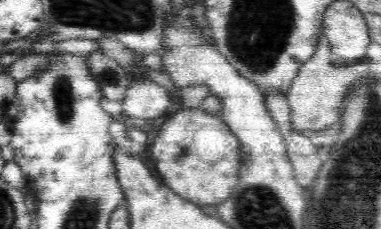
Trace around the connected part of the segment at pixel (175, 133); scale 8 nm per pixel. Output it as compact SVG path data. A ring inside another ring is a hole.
M181 106L171 118L163 123L154 141L151 156L155 162L155 170L161 176L162 184L185 200L193 204L219 204L227 200L239 184L241 144L239 139L227 129L227 125L221 121L219 113L211 115L201 110L200 107L188 109Z

